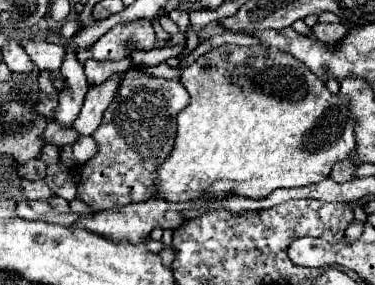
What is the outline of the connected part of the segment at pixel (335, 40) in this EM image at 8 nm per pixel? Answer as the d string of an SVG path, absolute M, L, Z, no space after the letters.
M319 22L315 28L315 38L321 42L321 44L327 44L327 48L333 48L335 44L339 44L345 34L347 34L347 28L343 24L323 24Z

